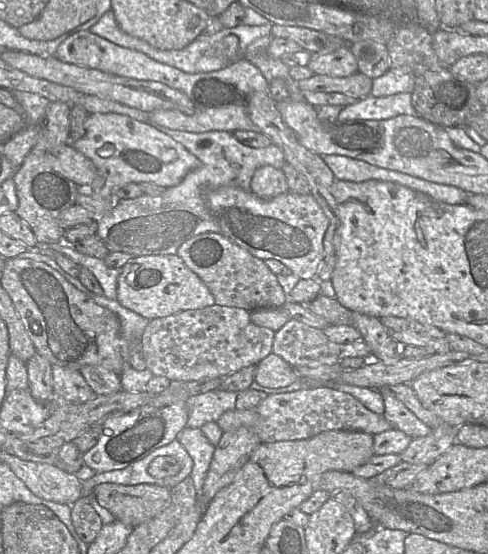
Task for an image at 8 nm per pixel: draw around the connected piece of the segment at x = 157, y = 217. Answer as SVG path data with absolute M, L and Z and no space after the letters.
M150 121L148 123L182 144L200 160L201 165L161 195L144 193L136 198L114 201L111 211L99 220L97 230L110 252L125 252L134 257L176 254L178 248L192 237L205 232L220 232L216 218L207 207L207 194L223 186L251 191L251 180L257 168L271 165L282 169L286 163L282 150L273 143L268 147L253 148L242 144L229 131L193 133L169 129Z

